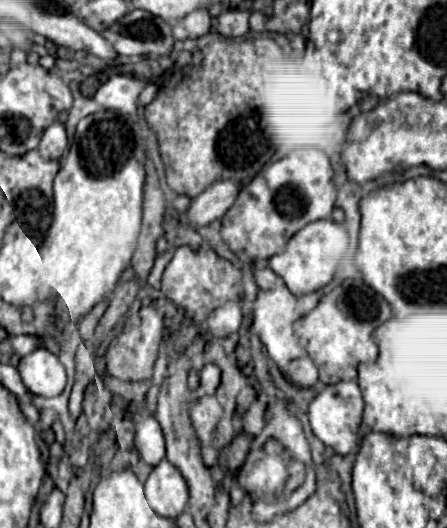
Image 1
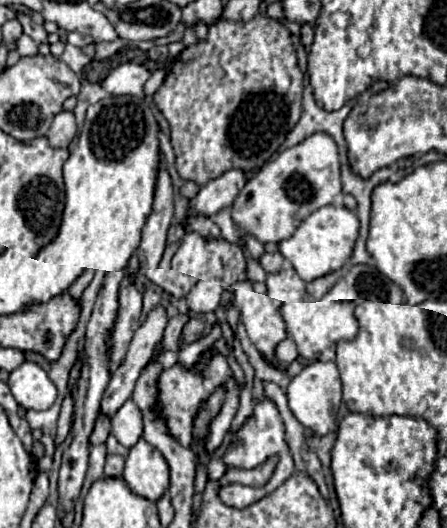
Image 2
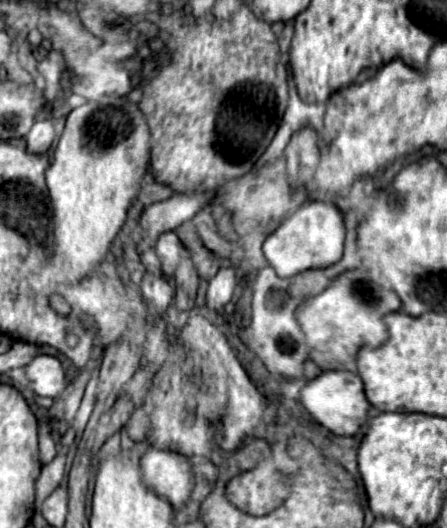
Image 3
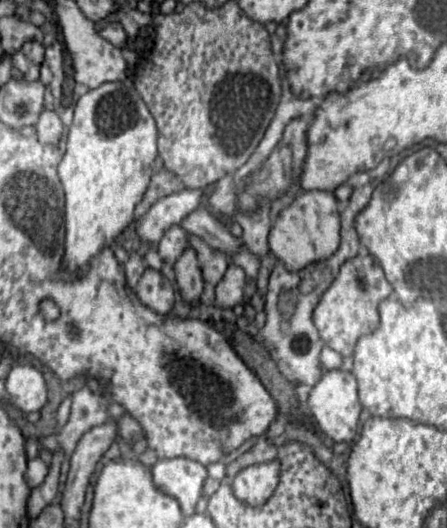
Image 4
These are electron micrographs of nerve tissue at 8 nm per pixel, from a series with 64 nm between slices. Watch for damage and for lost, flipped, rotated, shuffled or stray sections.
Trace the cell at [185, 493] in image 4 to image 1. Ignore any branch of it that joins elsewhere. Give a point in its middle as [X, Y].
[165, 492]

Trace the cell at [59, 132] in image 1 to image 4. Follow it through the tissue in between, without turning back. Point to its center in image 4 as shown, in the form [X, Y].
[48, 127]

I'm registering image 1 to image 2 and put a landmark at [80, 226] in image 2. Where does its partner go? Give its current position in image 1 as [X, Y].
[70, 239]

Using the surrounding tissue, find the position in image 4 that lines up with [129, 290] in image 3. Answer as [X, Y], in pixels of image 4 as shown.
[124, 296]

